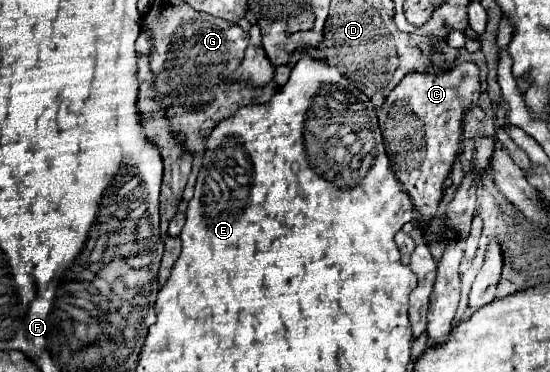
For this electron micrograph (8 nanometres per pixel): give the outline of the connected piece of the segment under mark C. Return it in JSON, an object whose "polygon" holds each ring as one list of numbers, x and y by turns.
{"polygon":[[432,48,430,60,428,72,408,72,376,110,392,170,422,216,422,224,430,224,438,212,444,180,460,152,464,116,480,96,480,68,474,62,462,62,444,70,446,58,438,48]]}

